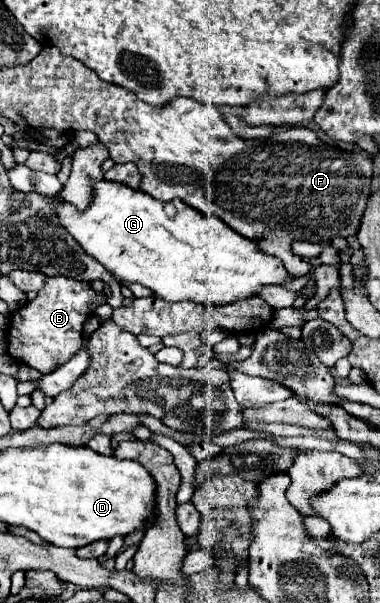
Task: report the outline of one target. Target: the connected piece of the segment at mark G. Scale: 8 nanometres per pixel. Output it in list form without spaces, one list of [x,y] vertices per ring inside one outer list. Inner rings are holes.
[[[95,180],[93,198],[85,210],[75,208],[71,202],[61,196],[53,198],[53,210],[57,212],[59,222],[71,232],[71,236],[83,246],[87,254],[97,258],[117,280],[139,282],[153,290],[155,296],[165,298],[169,302],[191,300],[201,304],[229,304],[233,300],[253,296],[263,284],[281,284],[287,282],[289,276],[283,268],[283,262],[275,256],[263,254],[257,246],[233,232],[227,224],[217,220],[215,216],[201,216],[195,208],[189,208],[181,200],[171,200],[169,204],[155,200],[147,192],[139,192],[129,188],[127,184]]]

